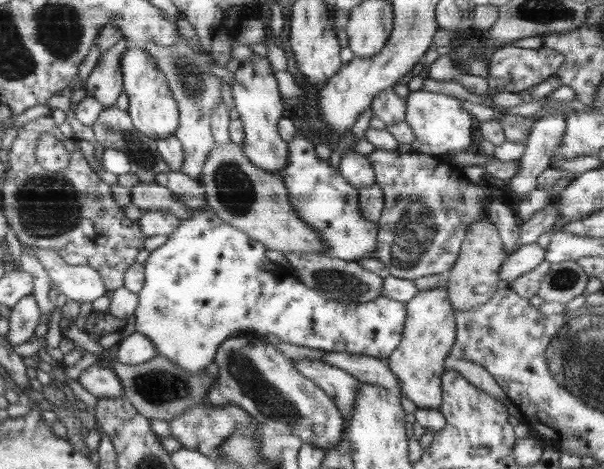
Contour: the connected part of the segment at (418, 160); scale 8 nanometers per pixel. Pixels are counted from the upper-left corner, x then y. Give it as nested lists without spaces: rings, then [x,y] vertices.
[[[376,149],[367,155],[374,171],[374,181],[385,194],[385,205],[378,220],[377,259],[385,263],[393,277],[416,280],[421,277],[449,273],[460,254],[467,228],[487,216],[488,196],[482,184],[473,184],[459,167],[443,160],[442,156],[424,153]]]

